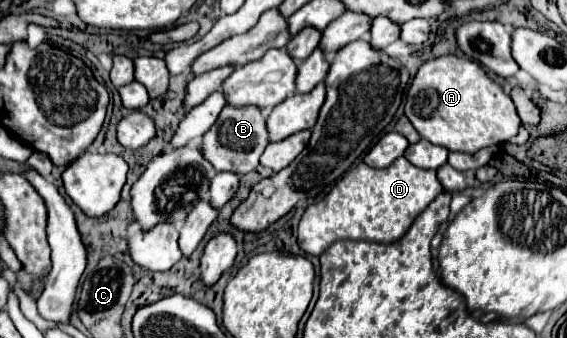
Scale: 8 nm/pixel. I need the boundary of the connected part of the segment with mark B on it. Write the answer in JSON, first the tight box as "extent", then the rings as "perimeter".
{"extent":[203,105,269,175],"perimeter":[[[225,105],[219,113],[219,119],[213,123],[213,127],[203,135],[203,155],[207,161],[213,163],[217,171],[233,171],[237,175],[245,175],[253,171],[259,165],[259,157],[265,151],[269,143],[269,131],[267,121],[261,107],[247,105],[247,107],[231,107]]]}

